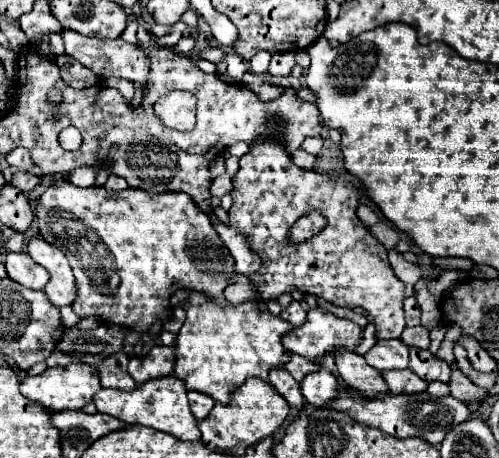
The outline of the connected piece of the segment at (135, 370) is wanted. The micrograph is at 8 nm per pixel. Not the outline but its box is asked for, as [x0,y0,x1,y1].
[128,345,174,383]

